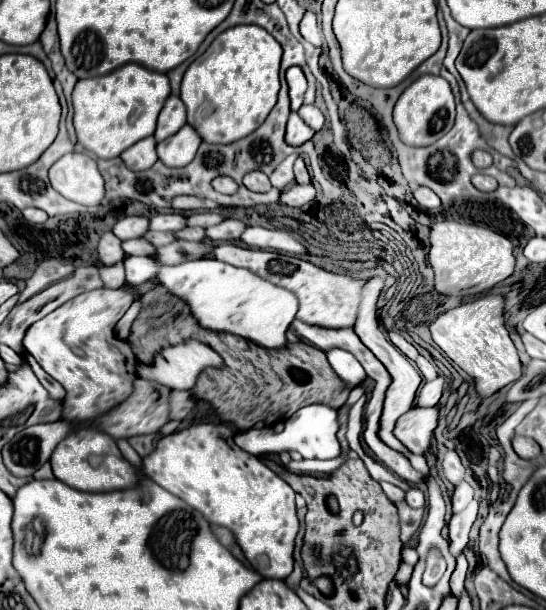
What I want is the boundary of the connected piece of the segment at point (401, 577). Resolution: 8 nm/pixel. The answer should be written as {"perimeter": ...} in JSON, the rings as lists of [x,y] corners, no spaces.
{"perimeter":[[[402,562],[400,568],[398,568],[398,572],[396,572],[396,576],[394,576],[394,582],[396,582],[398,586],[408,586],[410,576],[412,576],[412,566],[408,566],[408,564]]]}

